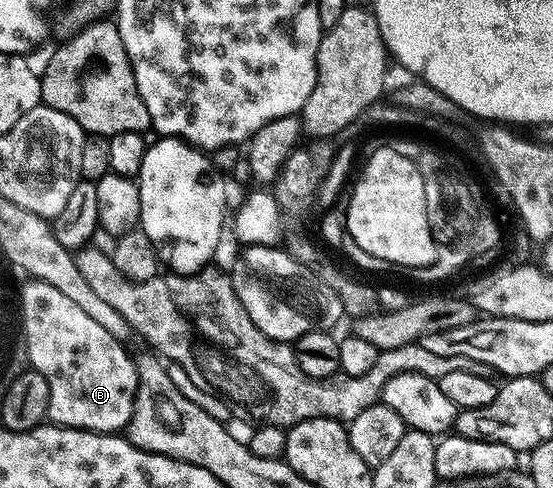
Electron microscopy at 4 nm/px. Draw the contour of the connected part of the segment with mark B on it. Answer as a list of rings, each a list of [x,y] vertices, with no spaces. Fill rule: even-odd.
[[[27,280],[18,297],[26,305],[28,360],[30,369],[41,372],[49,384],[47,417],[56,426],[92,430],[94,434],[114,434],[127,425],[129,407],[135,400],[137,372],[122,341],[114,339],[76,303],[49,283]]]

